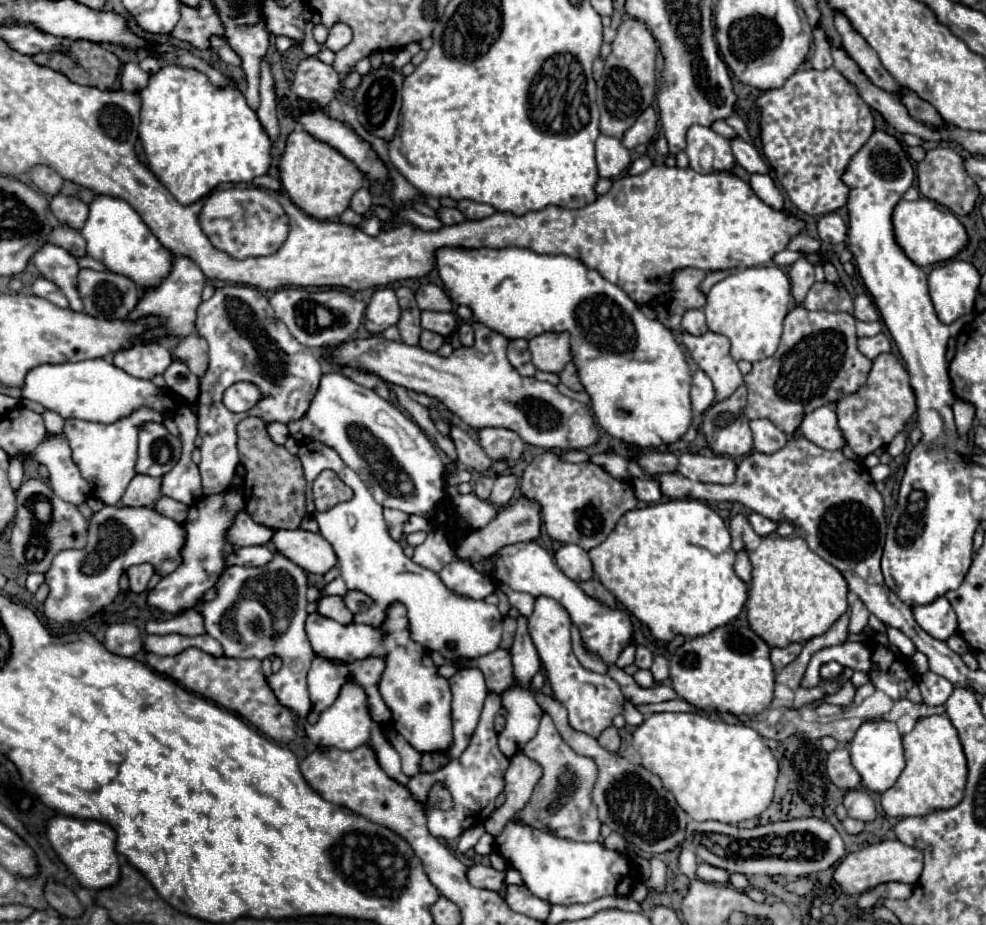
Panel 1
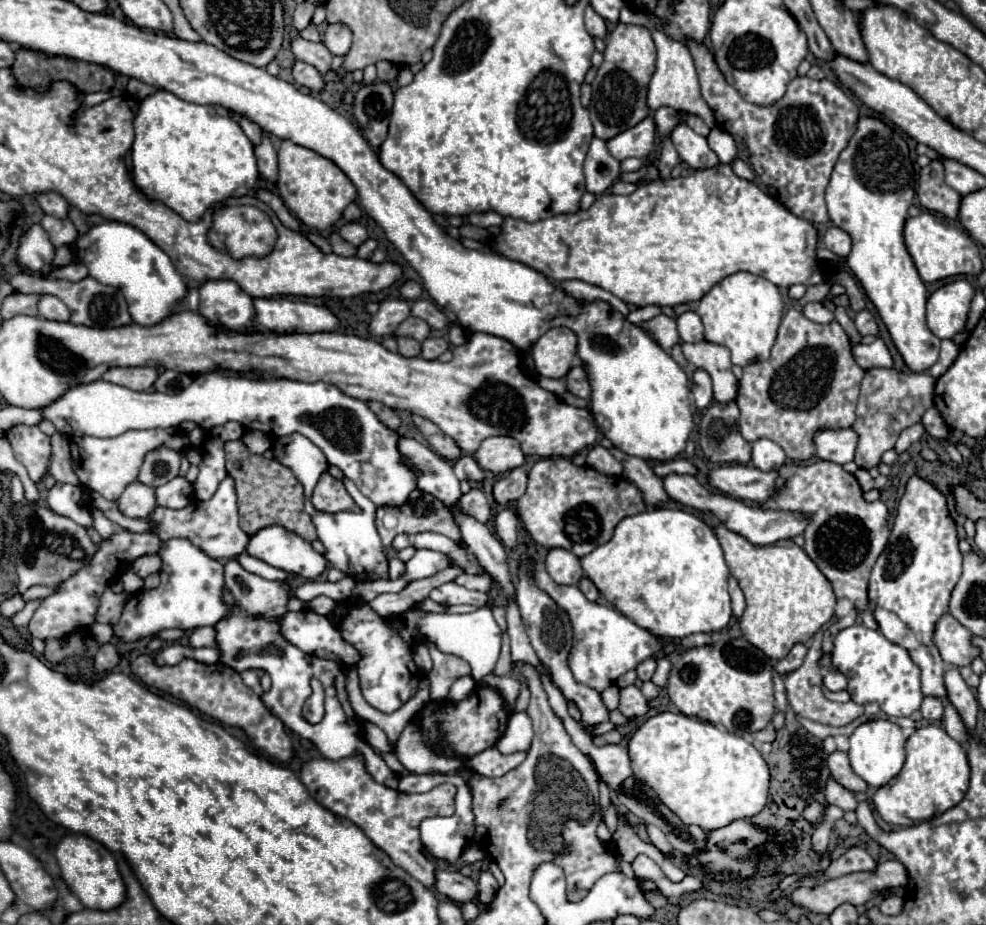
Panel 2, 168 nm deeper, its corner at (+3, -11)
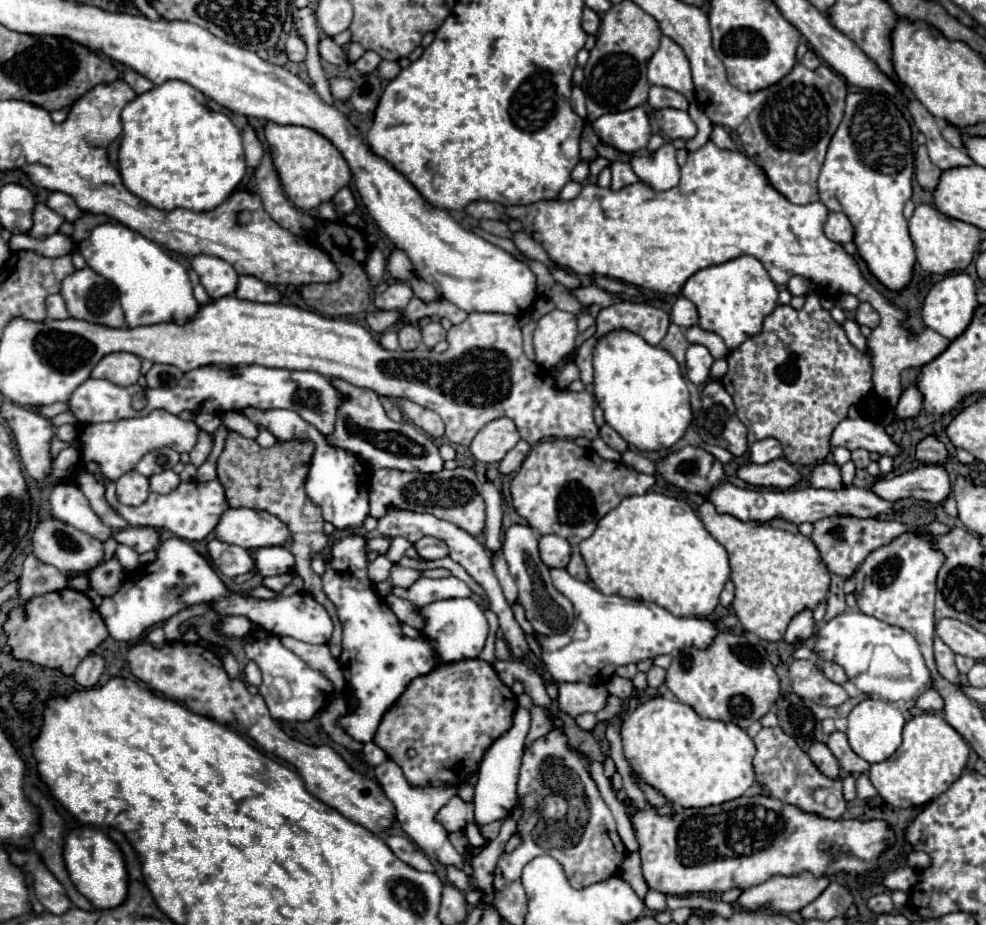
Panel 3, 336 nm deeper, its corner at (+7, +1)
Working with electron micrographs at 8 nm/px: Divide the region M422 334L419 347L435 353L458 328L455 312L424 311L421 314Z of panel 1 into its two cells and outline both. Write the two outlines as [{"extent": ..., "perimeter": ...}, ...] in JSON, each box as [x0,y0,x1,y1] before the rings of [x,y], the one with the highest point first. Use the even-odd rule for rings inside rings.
[{"extent":[421,311,458,340],"perimeter":[[[424,311],[421,314],[422,330],[428,330],[443,335],[449,340],[458,328],[455,312]]]},{"extent":[419,330,445,353],"perimeter":[[[423,330],[419,337],[419,347],[425,349],[425,351],[430,351],[435,353],[439,351],[442,344],[445,343],[443,335],[438,335],[436,332]]]}]

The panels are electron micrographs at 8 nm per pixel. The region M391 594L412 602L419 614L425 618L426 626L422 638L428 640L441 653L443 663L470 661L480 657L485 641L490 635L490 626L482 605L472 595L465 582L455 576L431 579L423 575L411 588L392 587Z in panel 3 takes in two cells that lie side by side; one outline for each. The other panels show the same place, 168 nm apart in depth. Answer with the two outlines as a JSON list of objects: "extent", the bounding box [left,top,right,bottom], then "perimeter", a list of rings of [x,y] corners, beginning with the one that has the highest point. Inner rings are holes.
[{"extent":[391,575,473,610],"perimeter":[[[423,575],[409,589],[392,587],[391,594],[409,600],[418,610],[438,600],[473,596],[469,586],[452,575],[438,579],[427,578]]]},{"extent":[419,596,490,663],"perimeter":[[[475,596],[438,600],[420,609],[419,614],[426,621],[426,626],[421,632],[422,638],[427,639],[434,645],[434,649],[441,653],[443,663],[470,661],[472,658],[480,657],[485,649],[490,626],[484,609]]]}]

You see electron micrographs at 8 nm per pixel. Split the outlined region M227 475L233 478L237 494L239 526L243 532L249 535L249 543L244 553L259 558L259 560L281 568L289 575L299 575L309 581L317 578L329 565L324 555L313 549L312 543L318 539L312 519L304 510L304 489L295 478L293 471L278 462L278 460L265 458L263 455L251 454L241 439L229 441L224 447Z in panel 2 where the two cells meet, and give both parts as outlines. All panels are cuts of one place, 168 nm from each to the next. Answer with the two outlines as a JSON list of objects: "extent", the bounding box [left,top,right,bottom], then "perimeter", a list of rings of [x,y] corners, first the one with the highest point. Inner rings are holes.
[{"extent":[224,439,318,542],"perimeter":[[[241,439],[225,443],[224,452],[227,475],[235,484],[239,526],[243,532],[253,535],[261,528],[277,525],[301,536],[305,542],[318,539],[312,519],[304,510],[303,486],[288,466],[274,458],[251,454]]]},{"extent":[244,525,329,581],"perimeter":[[[277,525],[266,526],[257,533],[249,535],[249,543],[245,547],[244,553],[253,556],[253,558],[259,558],[270,566],[281,568],[289,575],[299,575],[309,581],[317,580],[321,573],[329,567],[327,559],[323,554],[313,549],[312,543],[305,542],[301,536]]]}]

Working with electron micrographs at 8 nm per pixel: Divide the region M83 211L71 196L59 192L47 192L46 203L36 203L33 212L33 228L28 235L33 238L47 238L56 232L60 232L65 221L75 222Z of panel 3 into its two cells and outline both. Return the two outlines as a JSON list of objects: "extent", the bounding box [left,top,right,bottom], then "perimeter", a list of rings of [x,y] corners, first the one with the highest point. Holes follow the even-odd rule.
[{"extent":[46,192,84,223],"perimeter":[[[47,192],[46,203],[50,210],[54,210],[54,212],[60,214],[60,216],[65,218],[68,222],[73,223],[84,214],[83,211],[77,207],[73,198],[63,192]]]},{"extent":[28,203,66,238],"perimeter":[[[36,203],[33,212],[33,228],[28,235],[33,238],[47,238],[56,232],[60,232],[61,226],[66,219],[60,214],[50,210],[47,203]]]}]

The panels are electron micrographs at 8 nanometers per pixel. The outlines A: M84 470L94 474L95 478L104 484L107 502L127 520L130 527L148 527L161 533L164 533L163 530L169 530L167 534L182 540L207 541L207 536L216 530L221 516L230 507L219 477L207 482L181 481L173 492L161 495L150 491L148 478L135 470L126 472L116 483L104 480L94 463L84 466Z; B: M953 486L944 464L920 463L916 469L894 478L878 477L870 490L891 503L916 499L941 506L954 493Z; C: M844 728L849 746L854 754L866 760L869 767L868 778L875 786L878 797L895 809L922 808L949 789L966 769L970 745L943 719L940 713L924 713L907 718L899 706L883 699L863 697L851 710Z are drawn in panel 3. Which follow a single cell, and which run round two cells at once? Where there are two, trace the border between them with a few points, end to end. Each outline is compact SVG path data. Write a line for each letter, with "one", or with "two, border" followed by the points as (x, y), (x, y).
A: two, border (116, 483), (116, 499), (126, 505), (138, 505), (150, 491)
B: one
C: two, border (907, 718), (902, 727), (901, 742), (894, 752), (883, 761), (870, 765)

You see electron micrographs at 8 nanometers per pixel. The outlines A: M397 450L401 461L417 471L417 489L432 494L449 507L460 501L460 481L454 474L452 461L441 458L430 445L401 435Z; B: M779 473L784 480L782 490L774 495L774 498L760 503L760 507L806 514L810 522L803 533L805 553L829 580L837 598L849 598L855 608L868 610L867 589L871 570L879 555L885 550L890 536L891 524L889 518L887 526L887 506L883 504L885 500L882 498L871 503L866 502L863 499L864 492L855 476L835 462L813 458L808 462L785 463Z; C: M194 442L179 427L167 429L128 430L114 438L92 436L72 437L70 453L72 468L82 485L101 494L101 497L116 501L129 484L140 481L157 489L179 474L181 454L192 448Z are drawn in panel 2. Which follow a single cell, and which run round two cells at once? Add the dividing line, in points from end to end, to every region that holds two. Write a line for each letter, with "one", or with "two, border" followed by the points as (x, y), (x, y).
A: one
B: one
C: two, border (181, 453), (164, 446), (152, 449), (141, 463), (137, 474), (138, 480)

